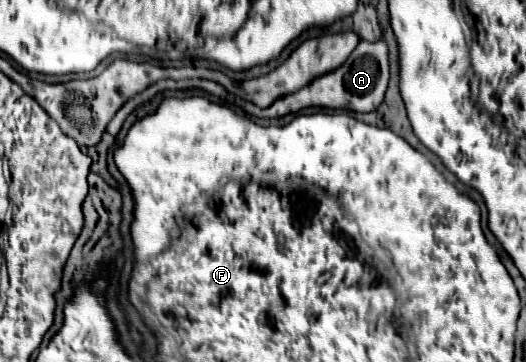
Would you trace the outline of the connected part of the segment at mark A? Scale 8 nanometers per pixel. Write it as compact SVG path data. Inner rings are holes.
M383 40L379 42L359 42L353 54L337 70L313 80L309 86L301 88L297 94L289 94L277 100L273 106L263 110L263 118L277 118L291 112L299 112L307 106L325 106L325 108L345 108L355 112L375 110L385 96L389 84L389 48Z

